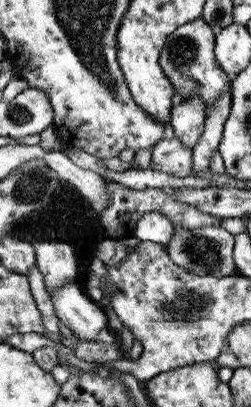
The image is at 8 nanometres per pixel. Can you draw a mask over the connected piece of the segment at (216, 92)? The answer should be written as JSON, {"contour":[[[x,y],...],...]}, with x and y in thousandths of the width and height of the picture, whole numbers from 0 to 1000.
{"contour":[[[801,42],[745,57],[681,86],[665,88],[657,115],[633,135],[633,162],[693,211],[697,231],[721,233],[721,246],[793,238],[817,251],[817,280],[833,283],[857,265],[857,246],[876,241],[916,206],[920,189],[904,184],[873,157],[853,130],[857,81]]]}

